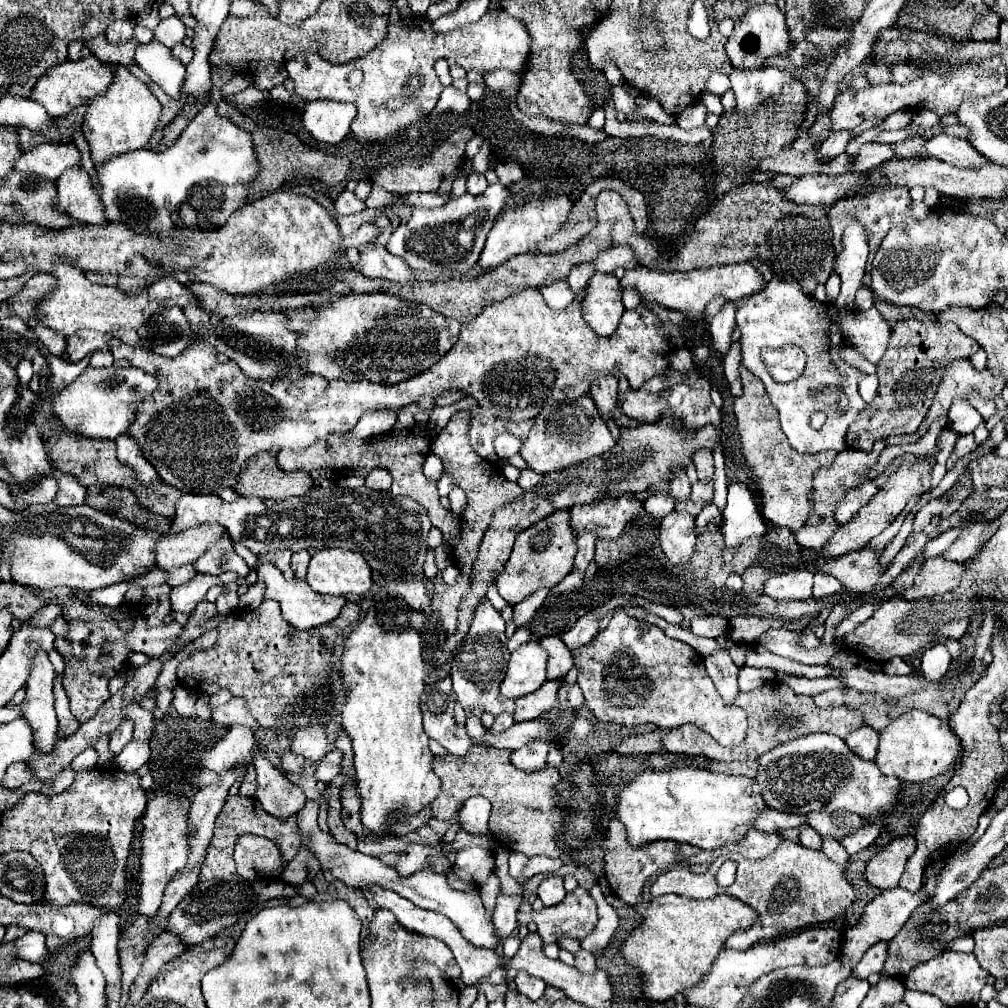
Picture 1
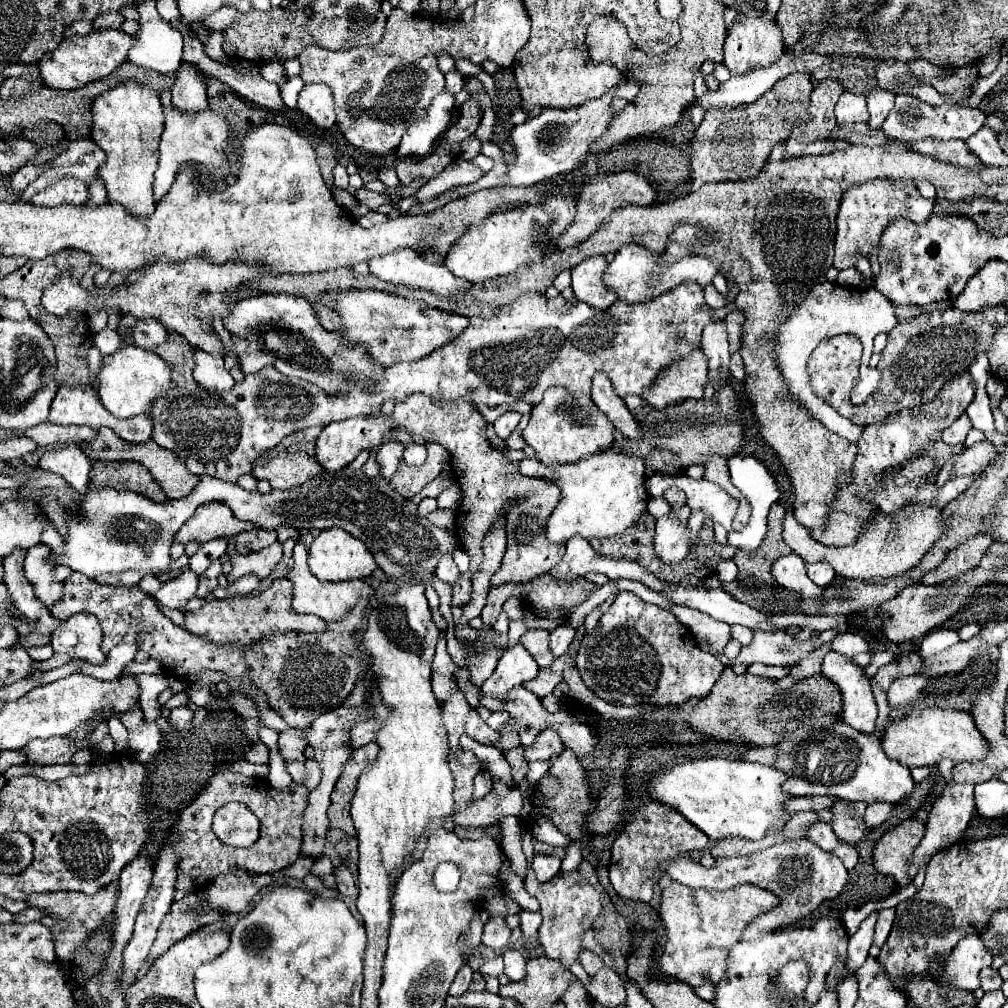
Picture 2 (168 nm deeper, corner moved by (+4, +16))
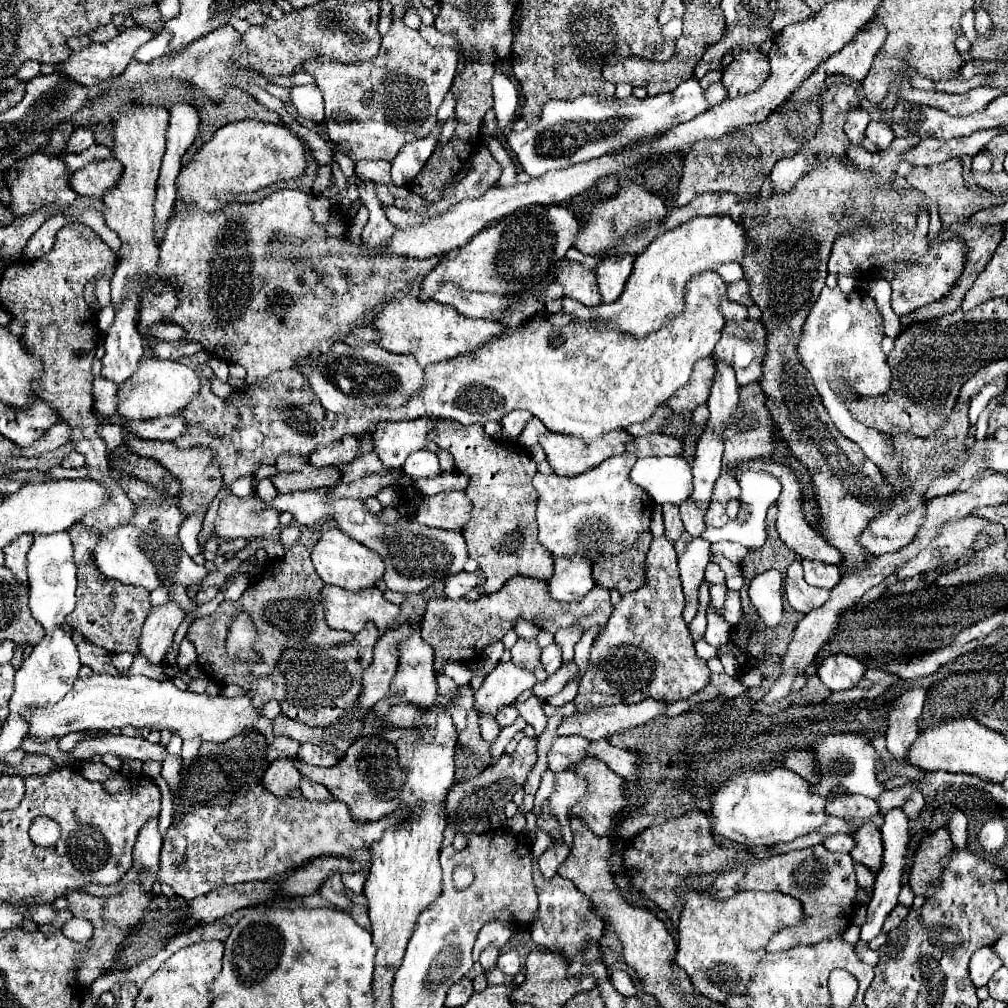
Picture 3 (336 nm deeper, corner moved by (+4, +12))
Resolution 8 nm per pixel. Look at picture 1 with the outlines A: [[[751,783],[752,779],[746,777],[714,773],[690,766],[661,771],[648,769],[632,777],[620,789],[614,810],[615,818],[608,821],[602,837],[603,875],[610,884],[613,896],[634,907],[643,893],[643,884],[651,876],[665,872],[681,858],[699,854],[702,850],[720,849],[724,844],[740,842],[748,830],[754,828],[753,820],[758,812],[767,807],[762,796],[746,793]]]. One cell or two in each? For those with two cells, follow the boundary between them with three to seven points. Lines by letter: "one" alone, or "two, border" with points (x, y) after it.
A: two, border (615, 818), (623, 827), (624, 838), (633, 847), (671, 841), (688, 843), (701, 850)

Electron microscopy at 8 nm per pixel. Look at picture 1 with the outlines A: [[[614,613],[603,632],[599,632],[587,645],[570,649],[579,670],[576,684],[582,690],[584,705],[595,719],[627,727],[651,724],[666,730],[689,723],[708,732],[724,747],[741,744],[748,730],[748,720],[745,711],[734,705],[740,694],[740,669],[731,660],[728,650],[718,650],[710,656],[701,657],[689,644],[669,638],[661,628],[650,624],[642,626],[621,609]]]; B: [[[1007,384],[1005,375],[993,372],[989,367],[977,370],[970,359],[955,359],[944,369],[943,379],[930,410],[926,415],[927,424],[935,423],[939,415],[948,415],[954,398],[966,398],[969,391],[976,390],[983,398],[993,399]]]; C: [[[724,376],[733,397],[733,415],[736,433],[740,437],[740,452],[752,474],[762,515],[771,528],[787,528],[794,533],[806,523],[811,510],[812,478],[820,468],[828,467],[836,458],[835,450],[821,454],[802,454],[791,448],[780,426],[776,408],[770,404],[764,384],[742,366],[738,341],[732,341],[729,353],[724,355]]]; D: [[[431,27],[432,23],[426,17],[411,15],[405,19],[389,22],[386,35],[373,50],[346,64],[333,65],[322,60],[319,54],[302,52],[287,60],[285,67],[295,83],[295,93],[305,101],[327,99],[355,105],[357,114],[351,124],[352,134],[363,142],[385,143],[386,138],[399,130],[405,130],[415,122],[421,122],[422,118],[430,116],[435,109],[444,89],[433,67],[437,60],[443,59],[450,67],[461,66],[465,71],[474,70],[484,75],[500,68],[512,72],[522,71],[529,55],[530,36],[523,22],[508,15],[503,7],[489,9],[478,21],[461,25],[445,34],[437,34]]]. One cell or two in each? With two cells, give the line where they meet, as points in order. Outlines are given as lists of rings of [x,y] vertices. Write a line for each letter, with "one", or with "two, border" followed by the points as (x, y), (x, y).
A: two, border (704, 657), (703, 663), (706, 673), (718, 695), (725, 703), (733, 705)
B: one
C: two, border (741, 365), (739, 367), (739, 377), (742, 393), (733, 398)
D: one

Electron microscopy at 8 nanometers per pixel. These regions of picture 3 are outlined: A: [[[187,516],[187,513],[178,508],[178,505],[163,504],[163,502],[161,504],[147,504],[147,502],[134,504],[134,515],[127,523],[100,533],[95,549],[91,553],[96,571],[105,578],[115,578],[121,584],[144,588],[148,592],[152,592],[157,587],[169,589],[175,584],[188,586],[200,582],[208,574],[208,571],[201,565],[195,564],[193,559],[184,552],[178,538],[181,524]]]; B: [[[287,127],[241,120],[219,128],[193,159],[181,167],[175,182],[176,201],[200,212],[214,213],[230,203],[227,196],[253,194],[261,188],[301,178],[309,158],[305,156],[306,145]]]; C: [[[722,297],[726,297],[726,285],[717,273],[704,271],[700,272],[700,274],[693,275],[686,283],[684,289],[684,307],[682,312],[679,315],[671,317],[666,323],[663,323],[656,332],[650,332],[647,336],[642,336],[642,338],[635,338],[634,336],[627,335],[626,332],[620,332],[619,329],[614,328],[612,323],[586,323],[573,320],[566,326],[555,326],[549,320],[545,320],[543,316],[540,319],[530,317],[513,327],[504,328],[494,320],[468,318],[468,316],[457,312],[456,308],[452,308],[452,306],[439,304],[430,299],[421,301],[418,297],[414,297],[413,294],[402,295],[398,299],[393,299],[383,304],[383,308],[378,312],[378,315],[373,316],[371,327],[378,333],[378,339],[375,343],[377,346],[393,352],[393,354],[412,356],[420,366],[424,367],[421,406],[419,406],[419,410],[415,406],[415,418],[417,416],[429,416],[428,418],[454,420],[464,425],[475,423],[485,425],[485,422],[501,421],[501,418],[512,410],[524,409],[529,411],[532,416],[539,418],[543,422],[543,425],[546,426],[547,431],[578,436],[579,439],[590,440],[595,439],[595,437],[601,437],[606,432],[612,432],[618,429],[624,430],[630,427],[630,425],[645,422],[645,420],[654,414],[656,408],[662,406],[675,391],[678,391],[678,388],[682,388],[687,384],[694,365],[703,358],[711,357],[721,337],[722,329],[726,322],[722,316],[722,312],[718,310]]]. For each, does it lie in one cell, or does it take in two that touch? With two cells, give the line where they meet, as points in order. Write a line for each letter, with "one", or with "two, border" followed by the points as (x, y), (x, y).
A: one
B: one
C: two, border (505, 328), (481, 347), (448, 359), (429, 363), (424, 367)

